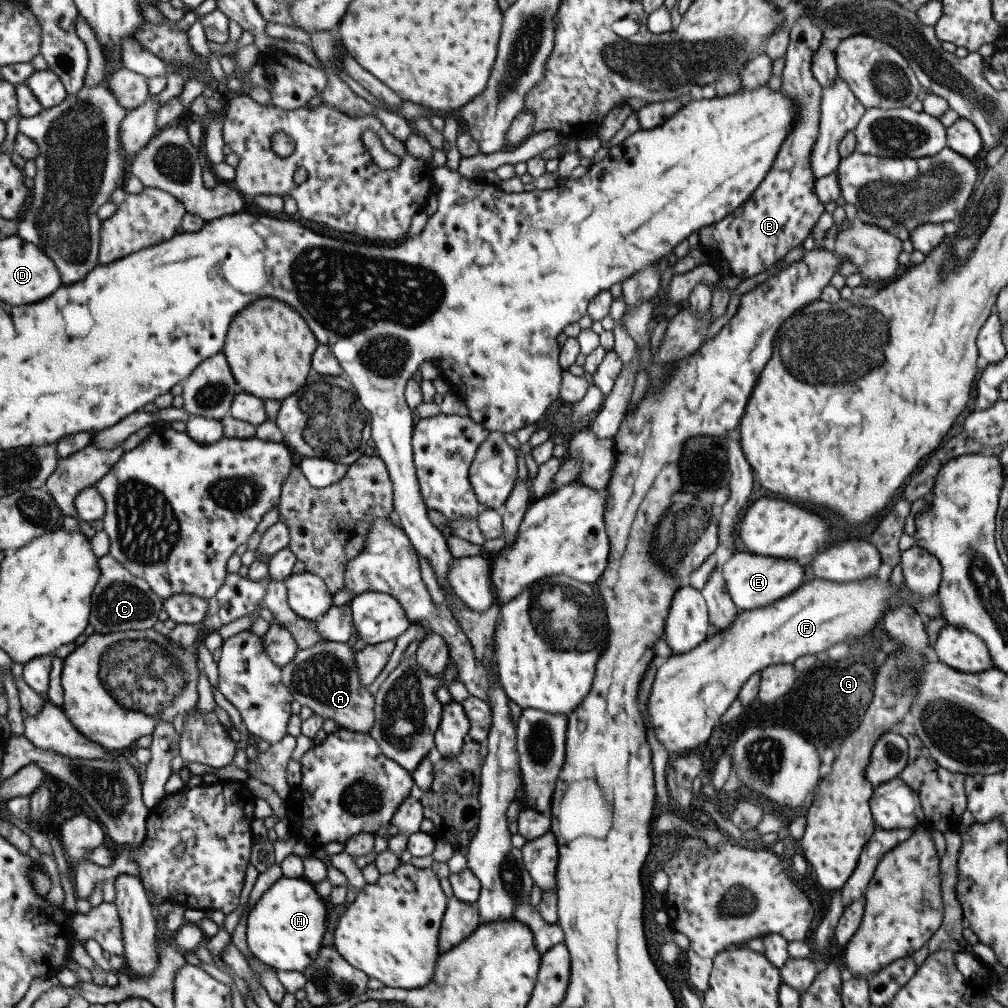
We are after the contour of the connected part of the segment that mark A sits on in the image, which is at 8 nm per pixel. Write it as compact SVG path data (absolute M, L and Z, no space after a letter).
M322 640L305 650L297 649L295 656L280 667L280 679L295 702L307 706L316 715L353 732L369 733L372 729L374 696L359 682L354 654L347 643Z

